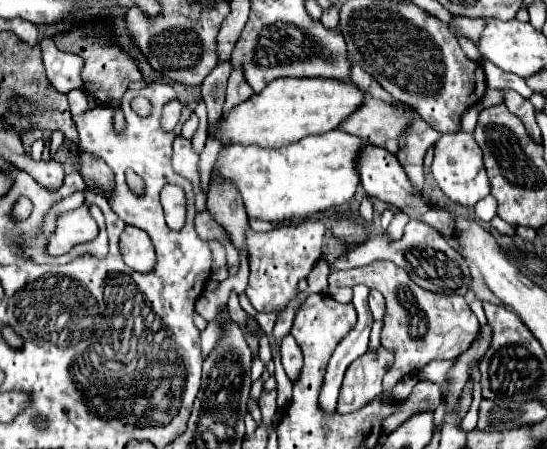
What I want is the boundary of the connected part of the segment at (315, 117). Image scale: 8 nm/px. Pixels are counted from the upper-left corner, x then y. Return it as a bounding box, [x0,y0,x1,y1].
[217,78,363,148]

